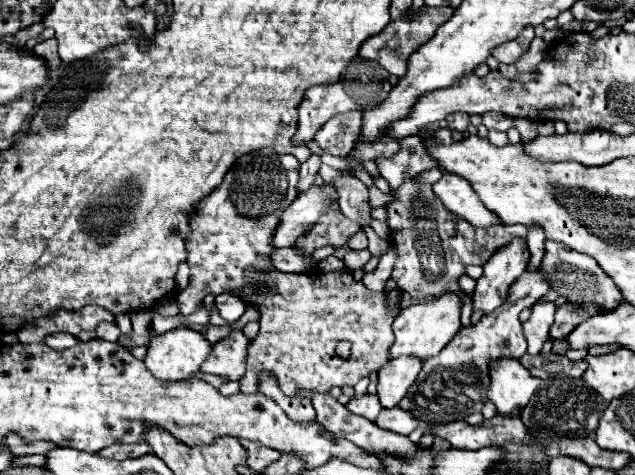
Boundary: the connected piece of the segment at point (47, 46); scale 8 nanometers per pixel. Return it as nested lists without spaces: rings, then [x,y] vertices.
[[[50,38],[50,40],[40,40],[36,46],[34,46],[34,52],[44,58],[50,66],[50,70],[56,70],[62,62],[60,62],[60,56],[58,56],[58,50],[56,50],[56,40]]]

